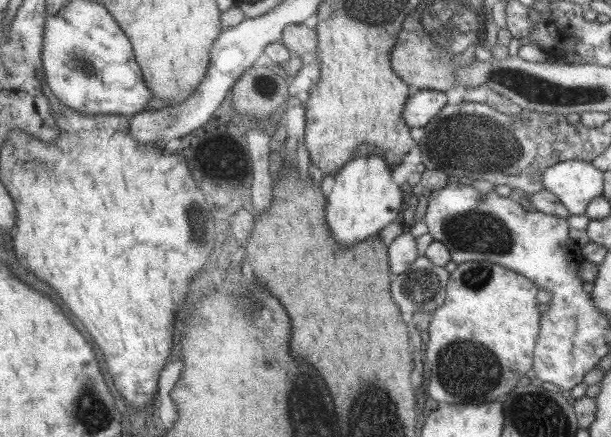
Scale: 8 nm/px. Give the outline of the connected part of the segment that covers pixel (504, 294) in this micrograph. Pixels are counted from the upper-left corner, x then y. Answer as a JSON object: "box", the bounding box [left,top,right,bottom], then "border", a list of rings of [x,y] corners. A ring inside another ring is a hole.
{"box":[425,261,540,404],"border":[[[489,261],[456,263],[456,268],[449,273],[443,304],[430,314],[427,327],[429,342],[425,358],[431,372],[427,386],[429,398],[449,404],[481,404],[513,390],[519,378],[532,369],[532,352],[540,327],[535,294],[540,289],[525,276]]]}

